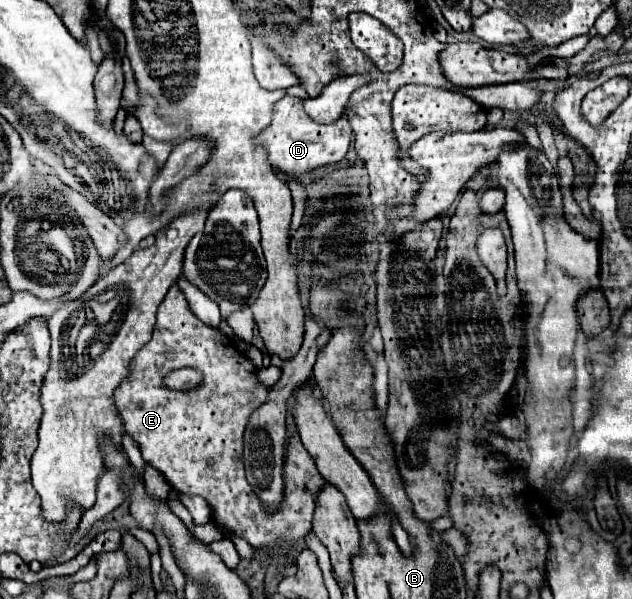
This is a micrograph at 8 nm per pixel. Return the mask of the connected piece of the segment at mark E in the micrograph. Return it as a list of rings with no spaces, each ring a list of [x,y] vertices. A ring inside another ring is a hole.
[[[171,286],[157,310],[153,338],[135,356],[129,378],[115,390],[115,402],[125,422],[125,430],[137,442],[143,460],[159,470],[175,490],[203,496],[211,506],[215,524],[227,526],[253,548],[279,550],[279,544],[289,548],[301,542],[305,534],[311,532],[313,518],[313,532],[329,548],[333,570],[343,582],[347,582],[351,574],[351,558],[359,548],[357,522],[345,496],[333,484],[327,482],[321,490],[323,478],[317,472],[311,454],[303,448],[299,434],[289,442],[285,498],[277,512],[267,514],[245,480],[241,438],[249,414],[265,402],[267,392],[267,388],[257,384],[251,360],[241,356],[235,342],[217,328],[203,324],[189,310],[179,286]],[[179,368],[201,370],[203,384],[191,392],[165,390],[161,386],[163,376]]]

